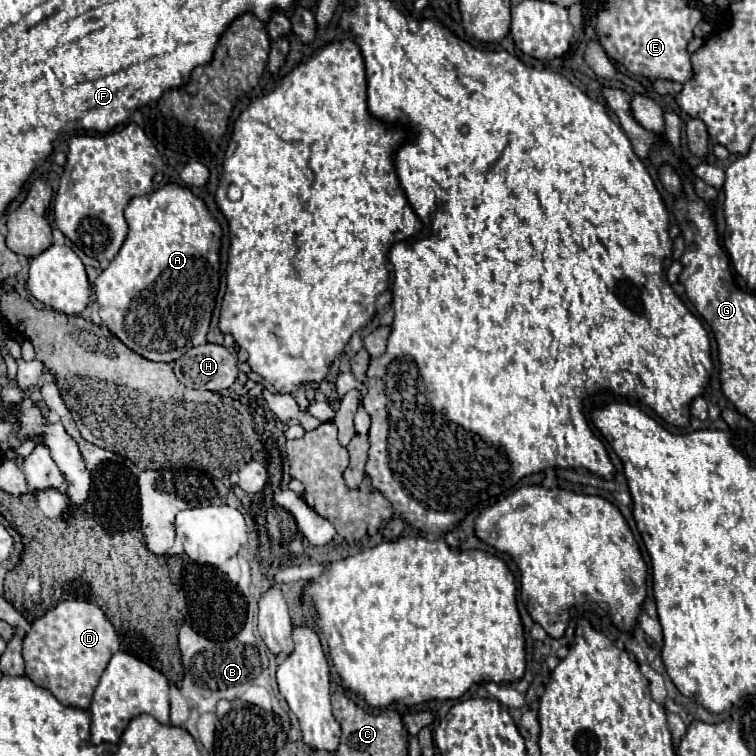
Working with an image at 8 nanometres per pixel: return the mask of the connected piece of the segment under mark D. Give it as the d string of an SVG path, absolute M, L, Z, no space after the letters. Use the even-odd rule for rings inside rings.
M65 600L31 624L23 642L25 674L41 688L53 692L55 698L61 698L67 706L87 710L109 658L117 650L119 636L97 604L85 600Z

